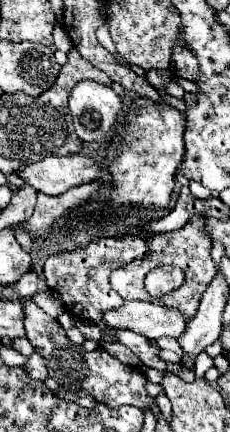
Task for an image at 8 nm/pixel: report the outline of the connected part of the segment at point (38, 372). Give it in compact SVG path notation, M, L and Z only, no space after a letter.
M31 354L29 360L23 364L23 370L33 380L45 380L47 378L47 366L45 366L43 358L39 358L39 354Z

